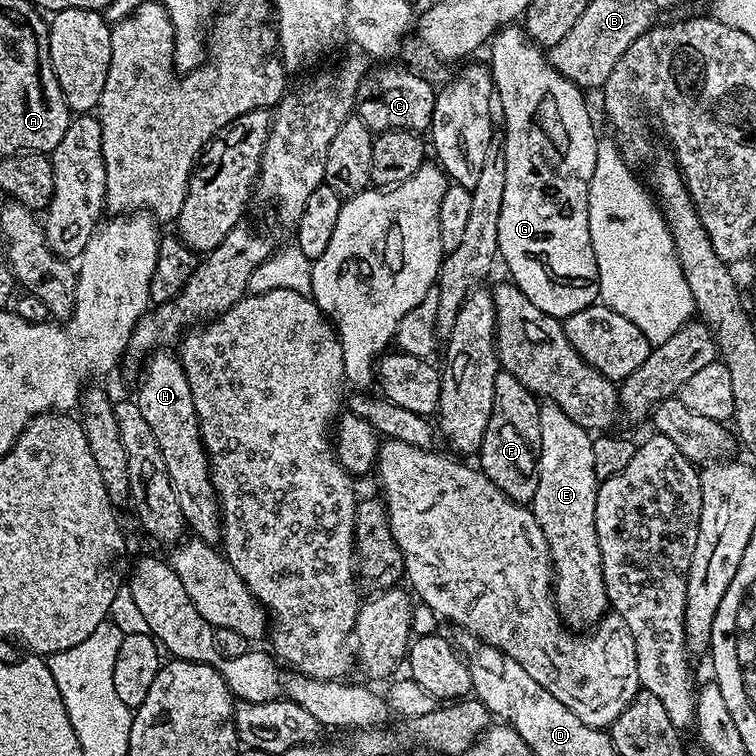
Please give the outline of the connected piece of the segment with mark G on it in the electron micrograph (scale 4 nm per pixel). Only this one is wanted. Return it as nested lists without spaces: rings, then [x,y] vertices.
[[[505,26],[501,28],[490,40],[490,49],[492,48],[492,64],[490,63],[490,71],[492,74],[492,87],[495,95],[498,97],[498,112],[504,115],[504,149],[502,149],[502,155],[506,162],[506,190],[502,190],[502,214],[498,214],[498,256],[504,264],[508,267],[511,283],[518,286],[518,290],[522,290],[522,294],[526,294],[526,298],[530,298],[530,302],[534,302],[534,306],[538,306],[538,310],[542,310],[546,314],[557,318],[563,318],[570,314],[578,314],[578,310],[586,310],[586,306],[597,303],[600,295],[600,285],[597,284],[598,278],[598,266],[596,265],[596,259],[594,258],[594,246],[590,242],[590,222],[588,221],[588,191],[590,190],[590,178],[594,178],[594,162],[596,161],[596,155],[598,154],[598,146],[596,145],[598,139],[598,133],[596,128],[592,125],[592,112],[588,109],[588,104],[584,101],[585,93],[574,82],[570,82],[560,73],[553,70],[551,64],[548,62],[545,49],[541,48],[539,44],[532,43],[528,38],[528,33],[524,31],[520,26]]]

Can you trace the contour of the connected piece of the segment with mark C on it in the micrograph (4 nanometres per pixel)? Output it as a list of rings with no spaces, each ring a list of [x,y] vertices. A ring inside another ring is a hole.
[[[384,68],[377,76],[371,76],[360,81],[363,95],[356,101],[354,115],[366,122],[373,134],[394,130],[424,134],[431,129],[437,94],[435,87],[431,88],[418,73],[407,72],[404,68]]]

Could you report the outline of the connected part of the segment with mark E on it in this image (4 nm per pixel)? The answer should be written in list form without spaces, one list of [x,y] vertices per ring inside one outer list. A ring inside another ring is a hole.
[[[549,402],[541,403],[540,429],[538,490],[534,490],[530,507],[538,526],[542,526],[554,565],[552,599],[556,602],[557,614],[569,629],[591,630],[610,608],[594,526],[598,481],[594,474],[593,437],[587,429],[568,418],[558,405]]]

